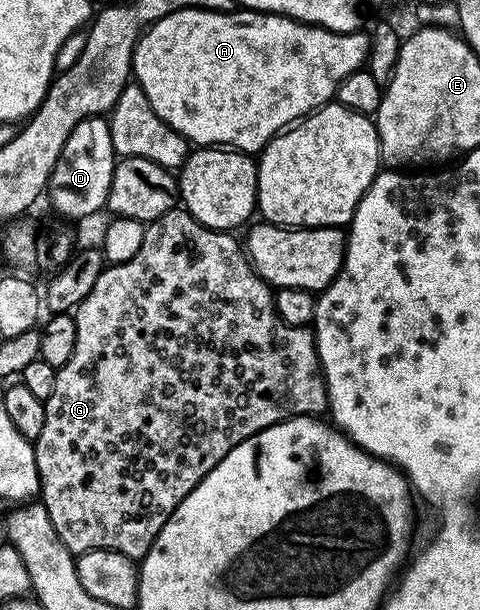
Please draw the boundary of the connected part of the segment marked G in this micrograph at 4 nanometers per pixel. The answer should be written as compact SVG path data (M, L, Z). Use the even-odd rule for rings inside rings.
M173 208L170 212L158 216L154 221L145 225L144 235L142 236L142 248L138 248L138 252L134 252L134 256L130 256L130 260L105 265L104 271L100 273L97 282L94 283L94 288L90 288L90 296L86 296L86 300L82 300L82 304L78 304L75 308L74 317L76 319L76 327L78 328L78 336L74 340L74 356L70 356L70 360L66 360L66 364L57 369L56 379L54 380L54 392L44 402L46 424L42 424L42 432L38 432L38 436L34 440L38 476L40 477L39 501L44 505L46 512L50 516L50 524L54 524L54 532L58 532L62 544L66 544L66 548L73 556L79 556L91 550L113 550L119 554L125 554L127 558L142 560L148 554L148 549L154 544L158 532L162 532L166 520L176 510L176 506L182 504L185 496L220 463L226 456L226 452L230 452L235 446L242 444L242 440L246 440L274 424L285 422L287 418L320 416L328 409L328 389L324 383L324 375L320 373L315 333L311 329L303 326L291 326L281 320L276 311L273 287L257 276L251 262L246 257L245 251L242 249L241 243L239 246L232 237L231 233L222 230L211 230L209 226L203 226L193 214L189 214L183 208Z

